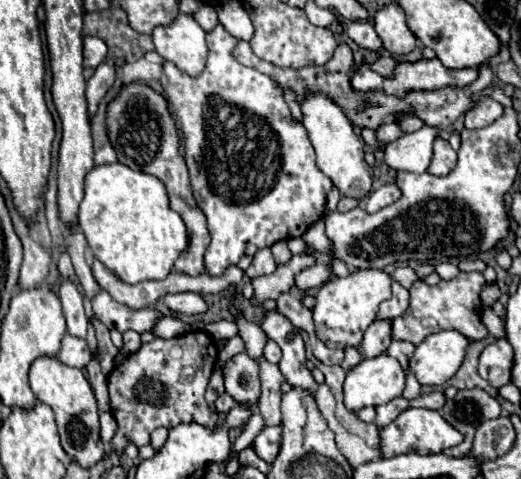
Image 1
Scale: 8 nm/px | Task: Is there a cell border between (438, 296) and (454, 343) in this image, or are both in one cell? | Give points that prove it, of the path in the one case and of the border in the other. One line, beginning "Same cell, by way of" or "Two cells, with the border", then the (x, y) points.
Two cells, with the border (416, 347), (427, 336), (442, 332), (443, 330), (457, 331), (465, 336), (467, 340), (470, 340), (470, 342)

